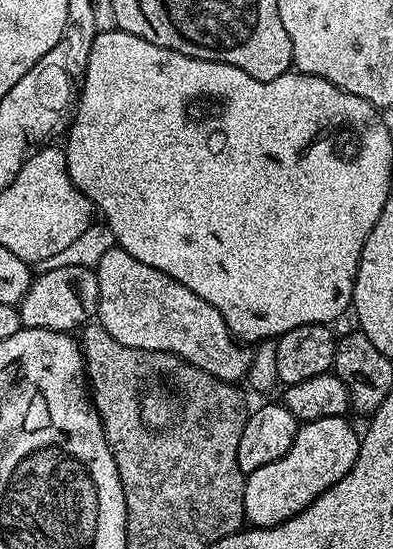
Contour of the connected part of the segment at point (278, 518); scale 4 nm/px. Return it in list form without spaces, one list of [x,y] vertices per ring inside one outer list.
[[[337,415],[336,417],[320,417],[320,421],[302,423],[299,426],[296,437],[292,441],[292,449],[280,461],[272,461],[272,465],[264,465],[264,469],[256,469],[246,475],[246,488],[244,489],[244,513],[246,523],[254,527],[275,527],[292,517],[296,517],[316,497],[320,497],[340,477],[352,469],[352,465],[358,456],[358,445],[360,442],[359,432],[354,432],[354,427],[349,423],[349,418]]]

